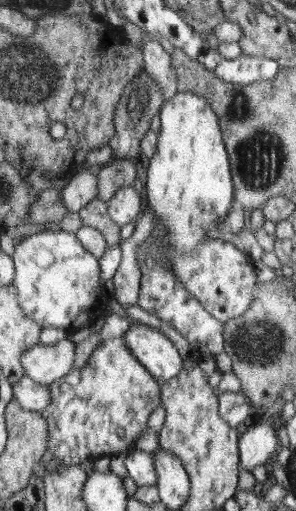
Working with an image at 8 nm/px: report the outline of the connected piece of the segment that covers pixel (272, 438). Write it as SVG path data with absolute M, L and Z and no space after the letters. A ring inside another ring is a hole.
M254 422L240 434L241 468L251 470L266 464L280 449L277 427L267 422Z

